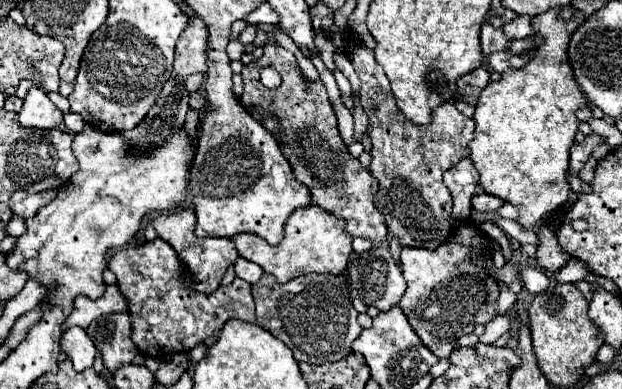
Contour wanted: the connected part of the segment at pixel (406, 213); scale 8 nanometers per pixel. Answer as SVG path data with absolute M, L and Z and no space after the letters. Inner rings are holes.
M353 43L351 63L361 79L359 97L369 117L367 129L373 141L373 161L369 169L381 187L375 195L375 205L383 213L387 229L397 235L401 245L437 249L451 233L449 217L453 207L453 197L441 177L449 167L469 157L469 141L473 139L475 123L459 113L453 101L447 101L433 109L429 125L417 125L399 111L383 67L375 61L373 49Z

